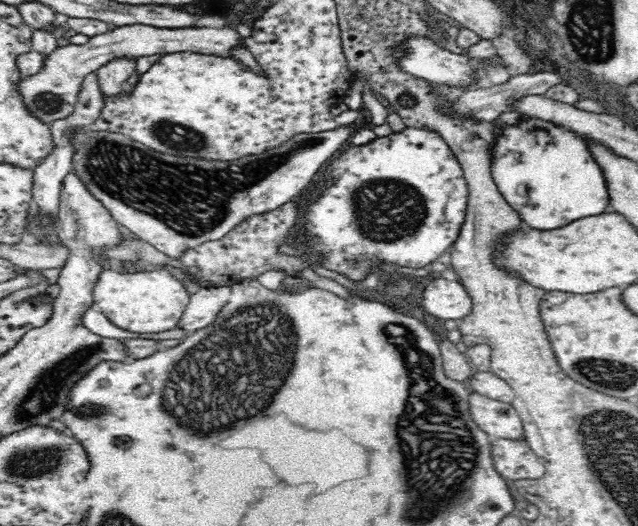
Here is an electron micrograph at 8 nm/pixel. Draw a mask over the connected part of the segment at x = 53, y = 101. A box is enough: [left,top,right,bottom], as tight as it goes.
[17,24,246,122]

